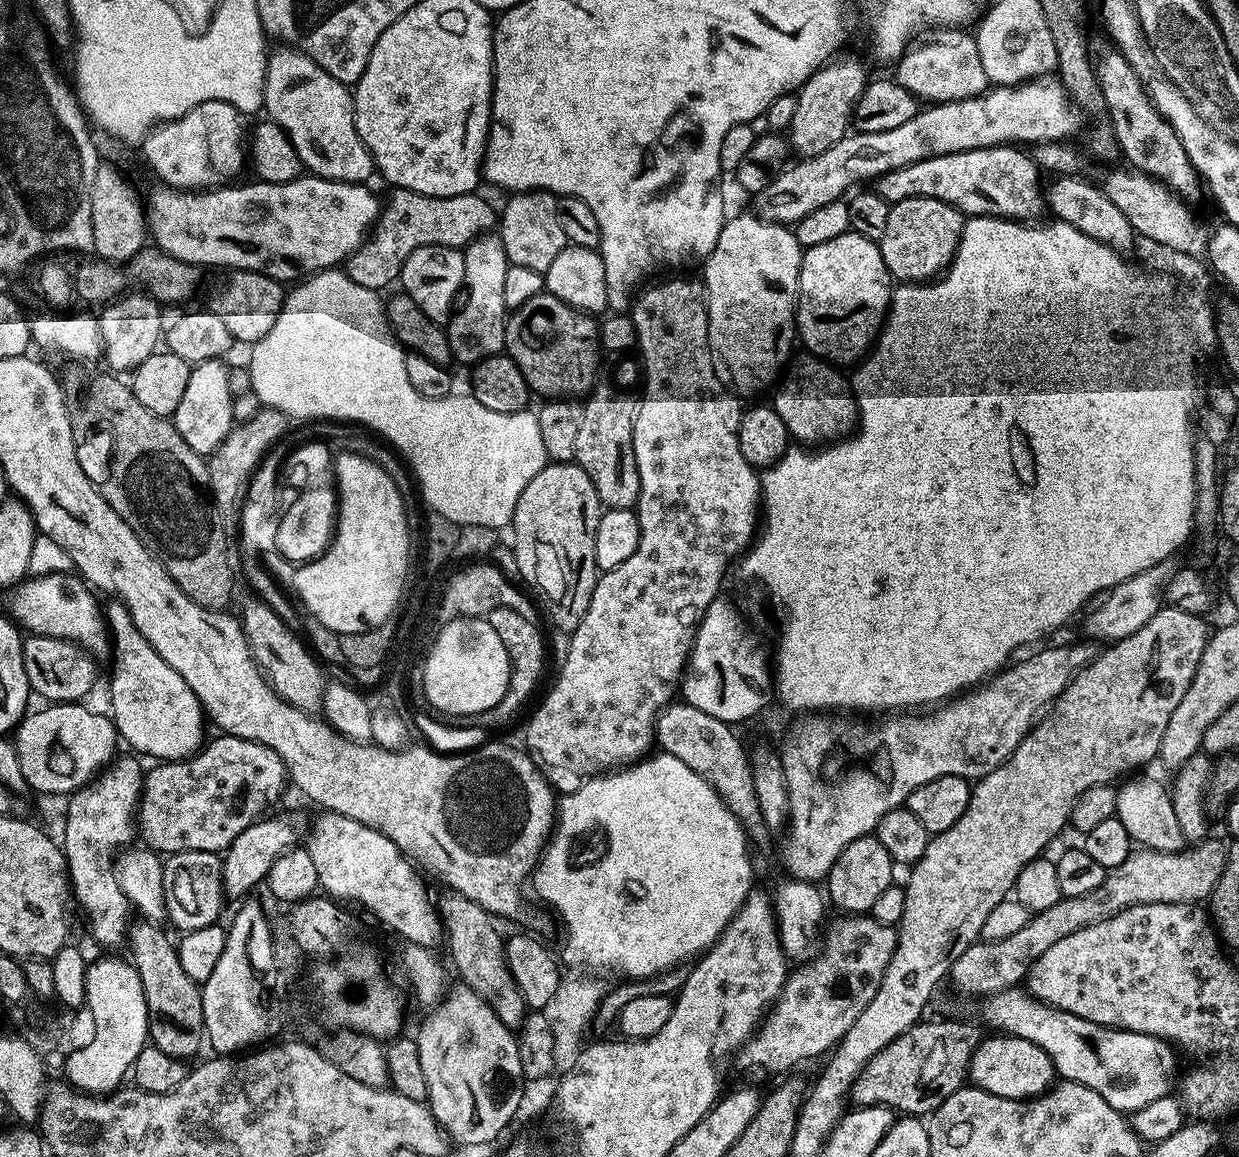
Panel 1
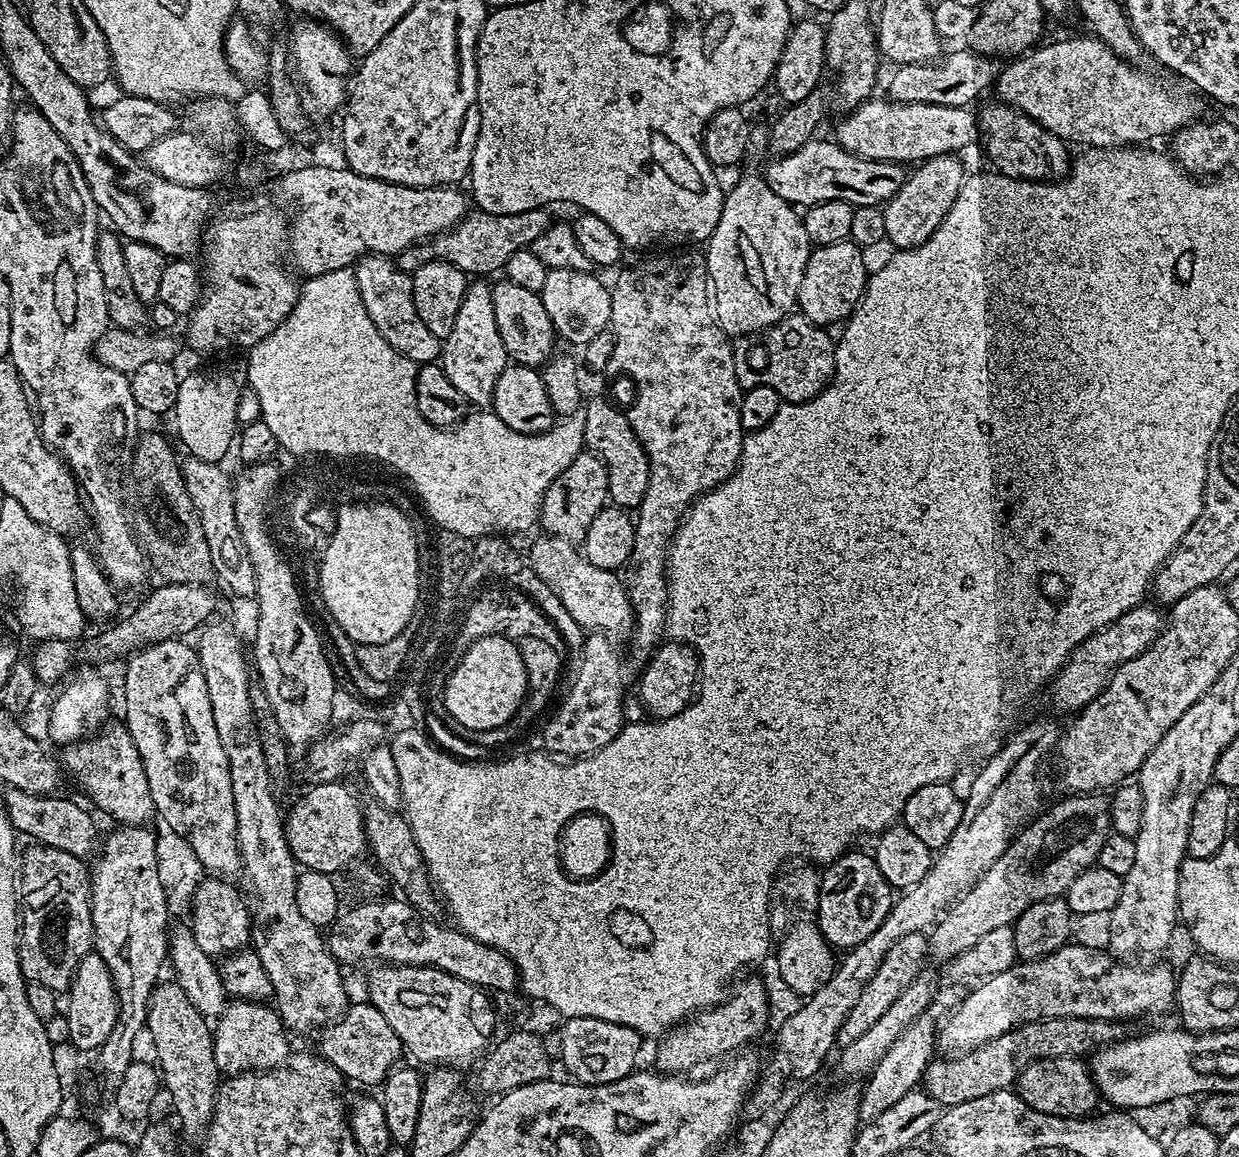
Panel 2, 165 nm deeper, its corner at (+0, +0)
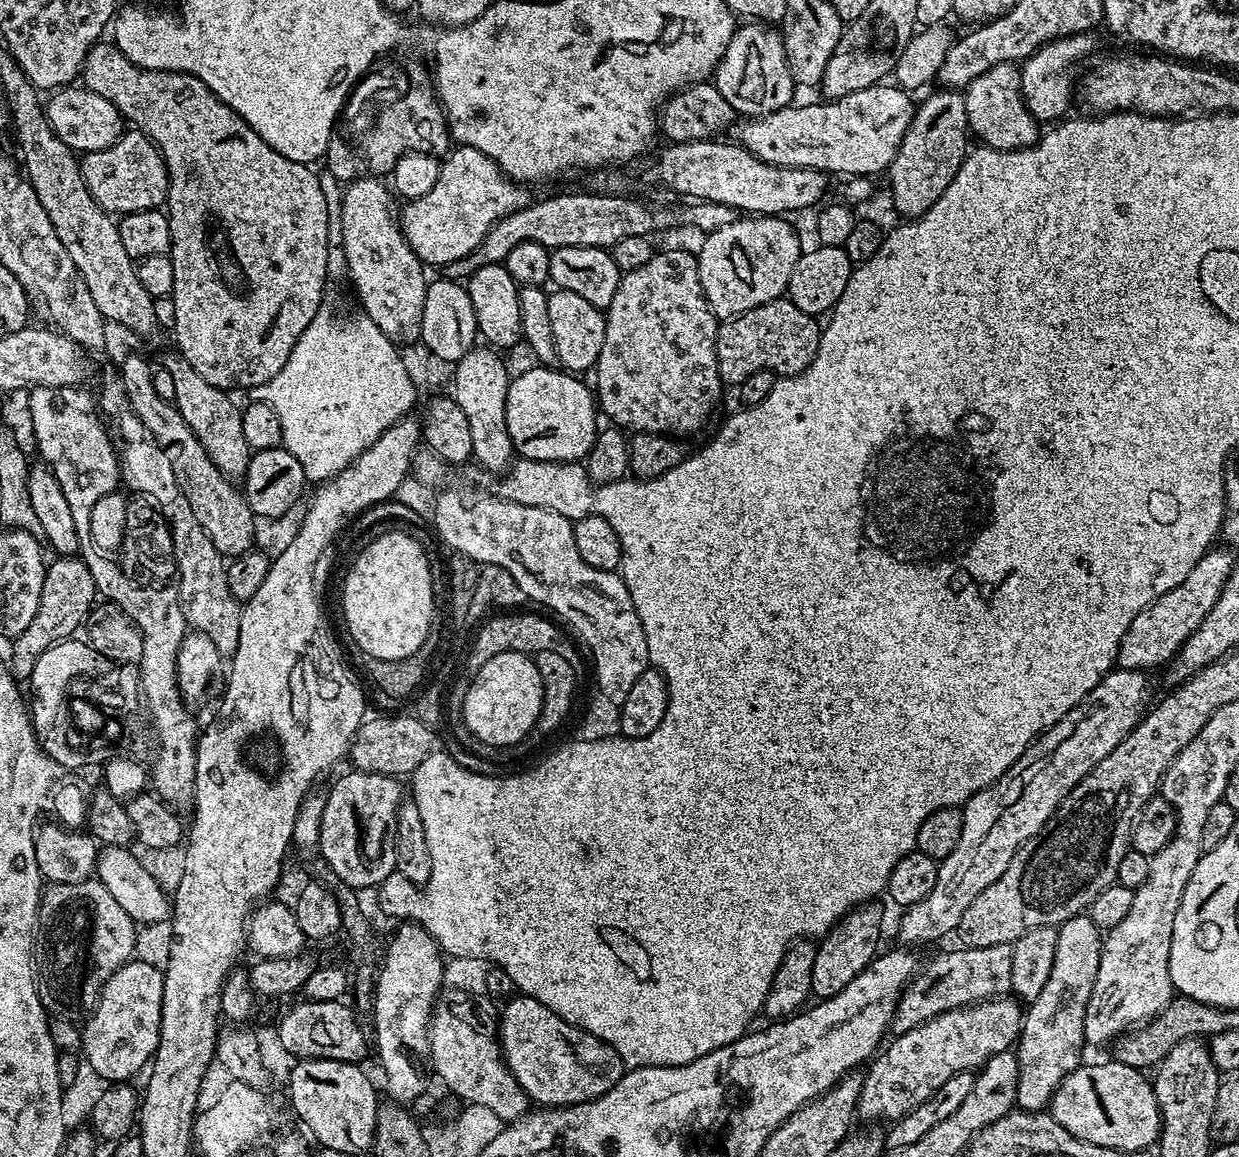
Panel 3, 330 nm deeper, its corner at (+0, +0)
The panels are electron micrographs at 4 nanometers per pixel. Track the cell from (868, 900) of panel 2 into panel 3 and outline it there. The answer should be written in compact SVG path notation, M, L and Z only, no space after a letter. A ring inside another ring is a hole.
M880 902L858 904L816 944L814 974L812 975L812 996L829 1000L838 990L846 990L858 974L878 955L880 944L880 923L884 920L884 908Z

